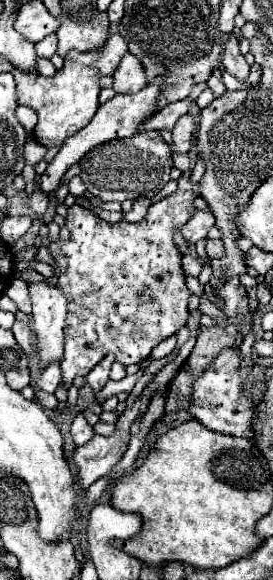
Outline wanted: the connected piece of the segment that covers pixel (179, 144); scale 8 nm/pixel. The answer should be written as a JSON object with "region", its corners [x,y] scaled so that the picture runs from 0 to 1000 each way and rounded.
{"region":[[[674,198],[674,202],[652,205],[645,219],[630,222],[645,260],[659,260],[659,264],[689,264],[696,260],[711,222],[718,222],[718,205],[703,198]]]}

